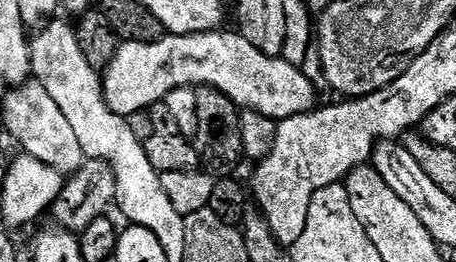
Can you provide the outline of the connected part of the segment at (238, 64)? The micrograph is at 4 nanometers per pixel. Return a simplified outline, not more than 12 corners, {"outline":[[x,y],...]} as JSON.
{"outline":[[234,30],[120,42],[103,99],[130,117],[212,87],[273,120],[312,80]]}

